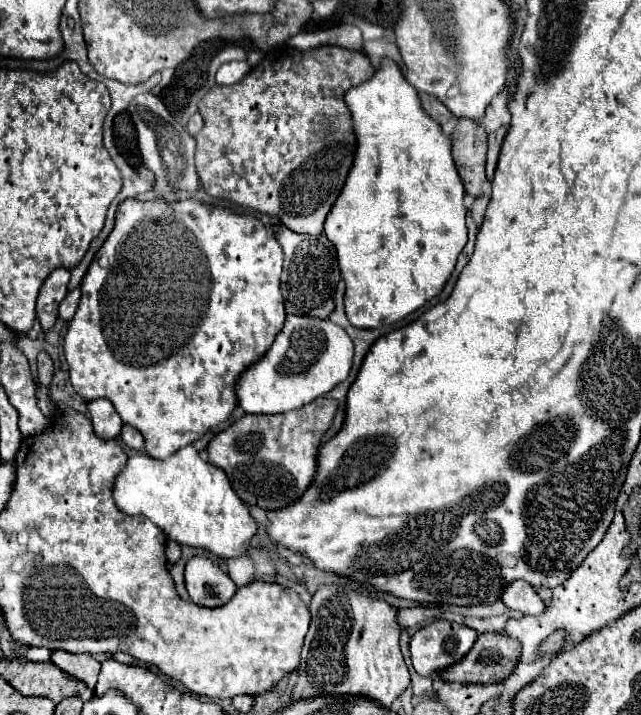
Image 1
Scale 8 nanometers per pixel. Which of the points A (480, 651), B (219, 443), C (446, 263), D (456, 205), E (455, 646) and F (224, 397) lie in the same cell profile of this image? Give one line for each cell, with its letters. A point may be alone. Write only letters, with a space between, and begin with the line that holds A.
A
B
C D
E
F

